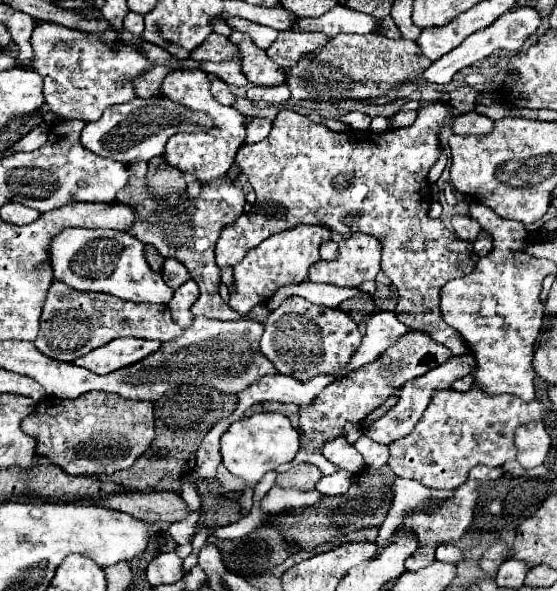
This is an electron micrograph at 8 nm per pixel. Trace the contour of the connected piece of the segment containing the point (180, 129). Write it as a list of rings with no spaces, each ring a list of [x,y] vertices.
[[[152,97],[152,99],[136,99],[136,103],[144,103],[138,109],[106,109],[98,121],[86,123],[82,129],[80,141],[86,149],[94,151],[100,157],[120,161],[124,165],[134,161],[148,163],[154,157],[162,155],[162,149],[170,135],[174,133],[192,133],[200,129],[208,129],[212,121],[204,113],[190,111],[170,99]]]

